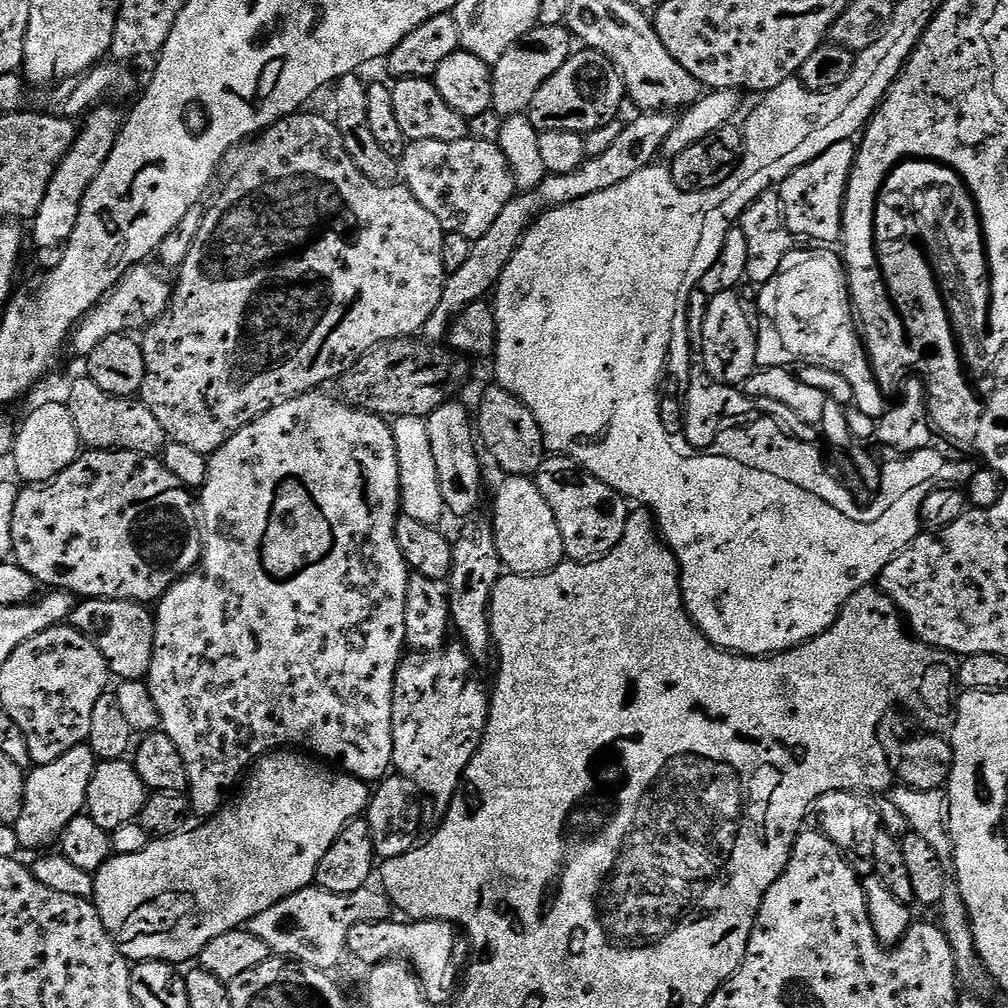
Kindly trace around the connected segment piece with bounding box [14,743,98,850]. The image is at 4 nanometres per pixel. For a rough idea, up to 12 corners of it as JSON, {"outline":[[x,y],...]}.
{"outline":[[87,743],[33,767],[14,826],[21,849],[55,845],[85,811]]}

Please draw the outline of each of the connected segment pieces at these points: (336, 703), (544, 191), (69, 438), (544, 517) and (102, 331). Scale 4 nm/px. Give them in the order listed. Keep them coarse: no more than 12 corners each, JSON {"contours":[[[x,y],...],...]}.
{"contours":[[[392,424],[208,456],[146,683],[211,818],[291,746],[389,775]],[[645,112],[606,154],[513,196],[445,279],[422,333],[456,315],[495,289],[548,209],[602,194],[653,167],[677,117]],[[67,403],[19,421],[10,460],[28,486],[82,455]],[[504,478],[490,523],[509,573],[565,563],[535,479]],[[136,264],[72,329],[87,358],[111,336],[147,329],[173,285]]]}

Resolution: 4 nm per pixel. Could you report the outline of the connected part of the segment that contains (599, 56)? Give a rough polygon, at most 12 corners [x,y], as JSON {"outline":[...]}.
{"outline":[[593,48],[534,94],[539,133],[587,134],[621,115],[624,78]]}

